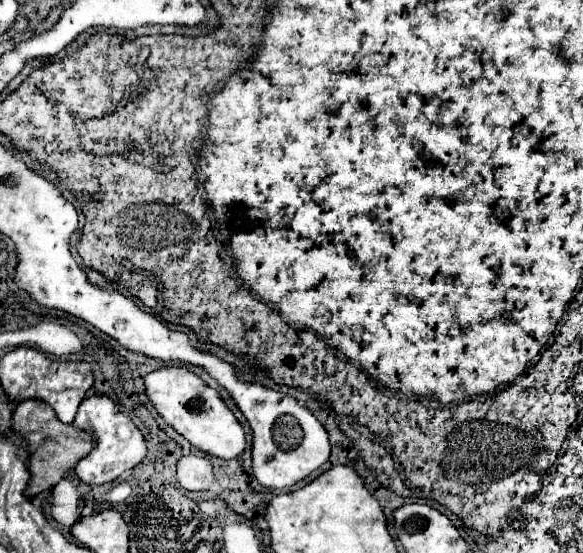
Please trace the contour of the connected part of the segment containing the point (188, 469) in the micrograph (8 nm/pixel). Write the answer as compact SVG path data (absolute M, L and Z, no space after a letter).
M189 454L177 460L177 484L185 490L207 490L215 482L213 466L207 458Z

